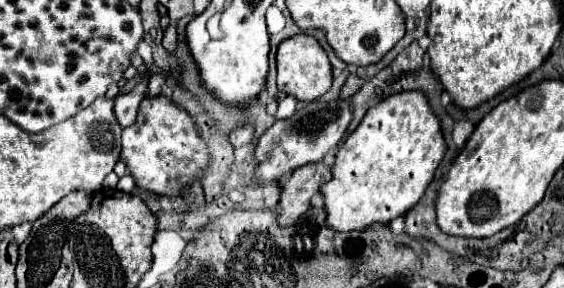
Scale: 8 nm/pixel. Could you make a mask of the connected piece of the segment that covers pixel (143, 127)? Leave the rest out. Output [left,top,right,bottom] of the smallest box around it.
[118,95,210,197]

